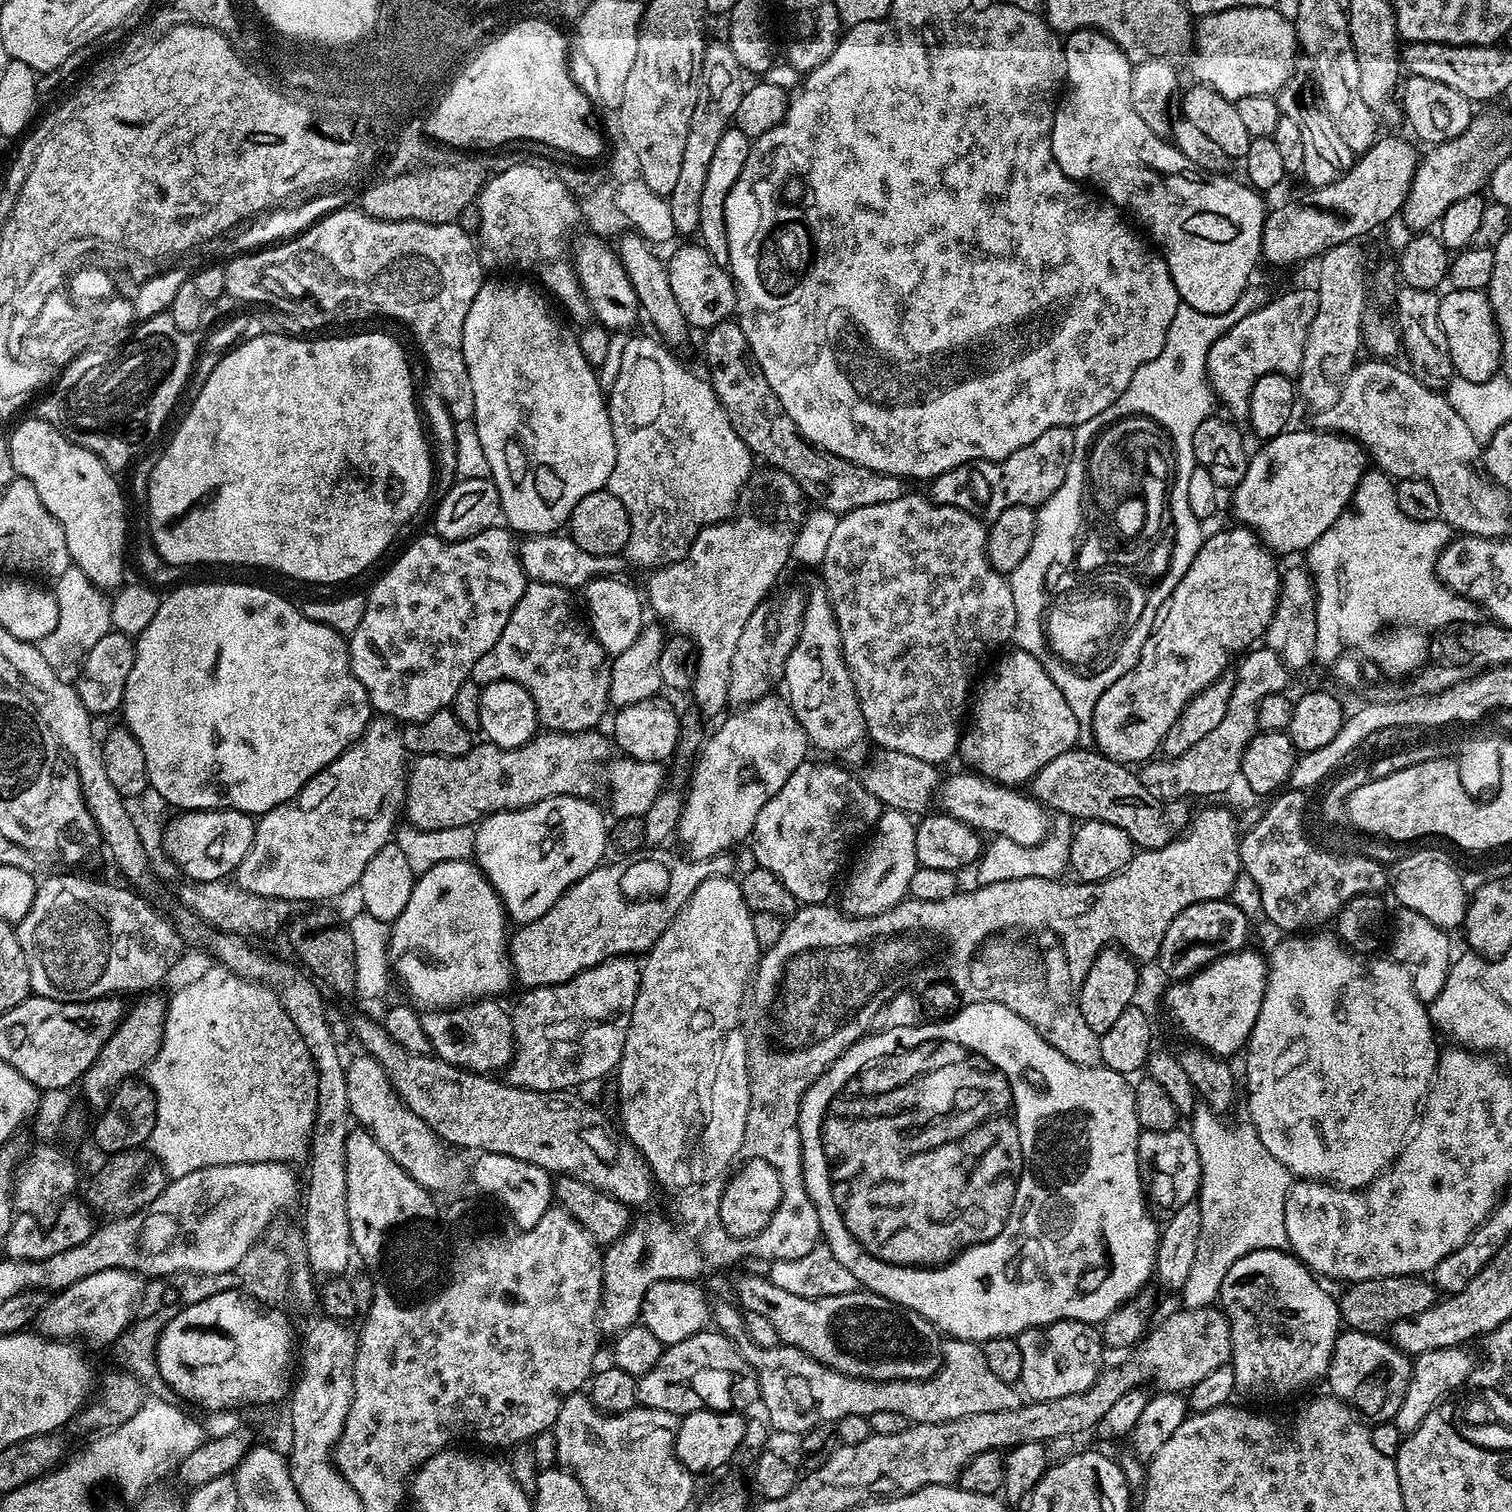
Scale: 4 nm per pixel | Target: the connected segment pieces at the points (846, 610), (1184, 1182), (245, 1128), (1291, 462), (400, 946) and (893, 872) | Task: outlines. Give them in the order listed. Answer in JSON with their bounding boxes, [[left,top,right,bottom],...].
[[822,494,1016,766],[1138,1127,1200,1214],[146,966,318,1180],[1231,430,1370,557],[388,859,513,1009],[838,808,917,916]]

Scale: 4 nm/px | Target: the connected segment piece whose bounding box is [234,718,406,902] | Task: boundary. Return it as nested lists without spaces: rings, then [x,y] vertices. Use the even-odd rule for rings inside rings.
[[[373,718],[369,720],[368,729],[356,739],[356,743],[344,751],[334,762],[330,762],[330,766],[323,768],[306,785],[302,793],[304,808],[300,805],[300,802],[280,804],[276,808],[263,813],[256,820],[254,843],[250,846],[246,858],[242,858],[242,862],[236,867],[234,873],[235,883],[239,884],[242,890],[246,890],[250,894],[273,896],[279,900],[291,900],[293,902],[299,902],[299,900],[328,902],[331,896],[340,896],[347,888],[355,889],[362,878],[362,870],[366,870],[366,865],[370,863],[370,858],[374,858],[374,854],[378,854],[378,850],[382,850],[382,846],[386,846],[393,839],[394,829],[398,824],[398,821],[396,821],[396,812],[398,816],[398,810],[404,807],[404,785],[406,783],[406,760],[404,764],[404,759],[406,759],[406,753],[404,751],[404,734],[401,725],[391,718]]]

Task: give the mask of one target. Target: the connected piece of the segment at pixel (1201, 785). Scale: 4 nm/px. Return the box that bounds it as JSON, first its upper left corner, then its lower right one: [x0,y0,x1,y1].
[1139,646,1290,801]

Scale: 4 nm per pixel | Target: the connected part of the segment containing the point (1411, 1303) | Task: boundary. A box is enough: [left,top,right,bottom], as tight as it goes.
[1338,1276,1438,1334]

